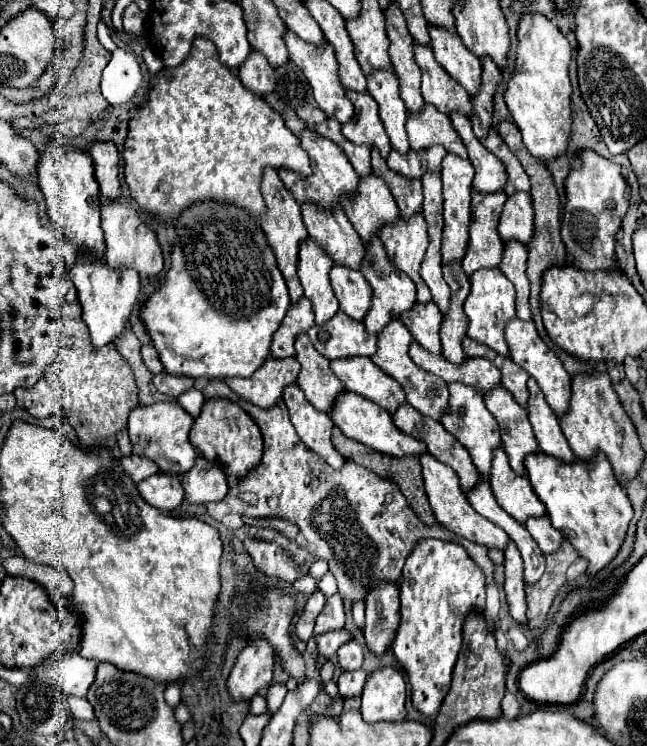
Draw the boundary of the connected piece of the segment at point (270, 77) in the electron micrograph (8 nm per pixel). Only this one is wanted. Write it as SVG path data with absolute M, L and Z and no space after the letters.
M250 52L246 62L238 70L238 78L244 84L244 88L258 96L266 96L276 90L274 70L260 52Z

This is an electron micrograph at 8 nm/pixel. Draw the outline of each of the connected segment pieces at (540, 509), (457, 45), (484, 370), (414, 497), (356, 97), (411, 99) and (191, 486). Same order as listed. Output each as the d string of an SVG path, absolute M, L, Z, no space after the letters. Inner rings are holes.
M496 450L492 460L492 472L490 472L490 488L498 504L522 526L528 518L544 518L546 510L540 498L536 498L528 476L518 476L512 472L508 456L500 450Z
M430 26L430 40L436 62L450 78L464 86L470 96L476 96L482 84L482 64L478 58L474 58L474 54L460 42L458 34L450 34L442 28Z
M412 342L410 358L414 360L414 364L418 368L422 368L424 372L436 374L446 384L462 382L482 394L500 386L500 370L484 358L466 358L466 362L462 366L454 366L446 358L426 352L418 342Z
M334 426L334 430L332 430L332 444L334 444L334 448L336 448L346 460L352 460L352 462L356 462L356 464L360 464L360 466L372 470L374 474L380 474L380 476L384 476L384 478L396 482L396 484L400 486L404 498L408 500L408 506L414 510L414 514L416 514L424 524L428 524L428 526L430 526L430 524L436 524L434 512L432 512L432 508L430 508L430 504L428 504L428 498L426 498L426 492L424 492L424 480L422 480L422 470L420 470L418 458L412 458L412 456L408 456L408 458L388 458L388 456L384 456L384 454L376 454L376 450L368 450L368 446L346 438L338 426Z
M350 90L346 94L354 104L354 116L348 124L342 126L342 134L356 146L358 144L376 146L382 158L386 160L392 148L390 148L390 140L384 130L384 124L380 122L380 114L374 98L370 98L370 94L358 94Z
M392 4L384 12L384 16L386 16L388 36L392 40L390 60L392 60L396 76L398 76L398 82L400 82L402 100L410 114L420 114L420 110L424 108L424 100L420 94L422 74L414 60L414 38L408 32L408 26L404 22L404 16L402 16L398 4Z
M202 456L196 458L196 464L190 472L184 474L184 500L190 504L208 504L220 502L228 492L228 482L224 472L218 466L212 466Z

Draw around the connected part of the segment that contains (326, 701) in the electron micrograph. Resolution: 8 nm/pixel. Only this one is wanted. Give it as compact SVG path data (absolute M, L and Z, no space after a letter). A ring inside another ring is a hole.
M320 692L318 698L310 706L310 714L314 716L328 716L328 718L338 718L342 712L342 698L332 700L326 692Z

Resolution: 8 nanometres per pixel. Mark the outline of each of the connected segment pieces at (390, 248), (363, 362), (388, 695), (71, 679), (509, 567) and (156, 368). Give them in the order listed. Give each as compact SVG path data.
M416 214L412 222L404 222L400 218L398 224L386 226L386 230L380 232L380 240L384 244L388 260L408 274L418 290L418 302L432 302L430 290L420 278L420 262L424 260L426 248L428 248L428 230L426 220L422 214Z
M344 358L330 362L330 366L348 392L362 394L390 414L406 402L402 386L384 374L384 370L380 370L370 358Z
M380 668L368 676L360 714L364 722L400 722L406 720L406 684L398 670Z
M68 652L62 660L54 662L50 670L40 678L44 686L54 686L62 696L86 696L96 674L94 660L82 658L78 652Z
M510 542L504 550L504 592L510 606L510 616L518 624L526 624L526 594L524 594L524 582L522 582L522 558L516 550L516 544Z
M152 344L142 346L142 360L144 360L146 368L148 368L152 374L160 374L160 372L164 370L162 362L158 360L158 352L156 352L156 348L154 348Z

